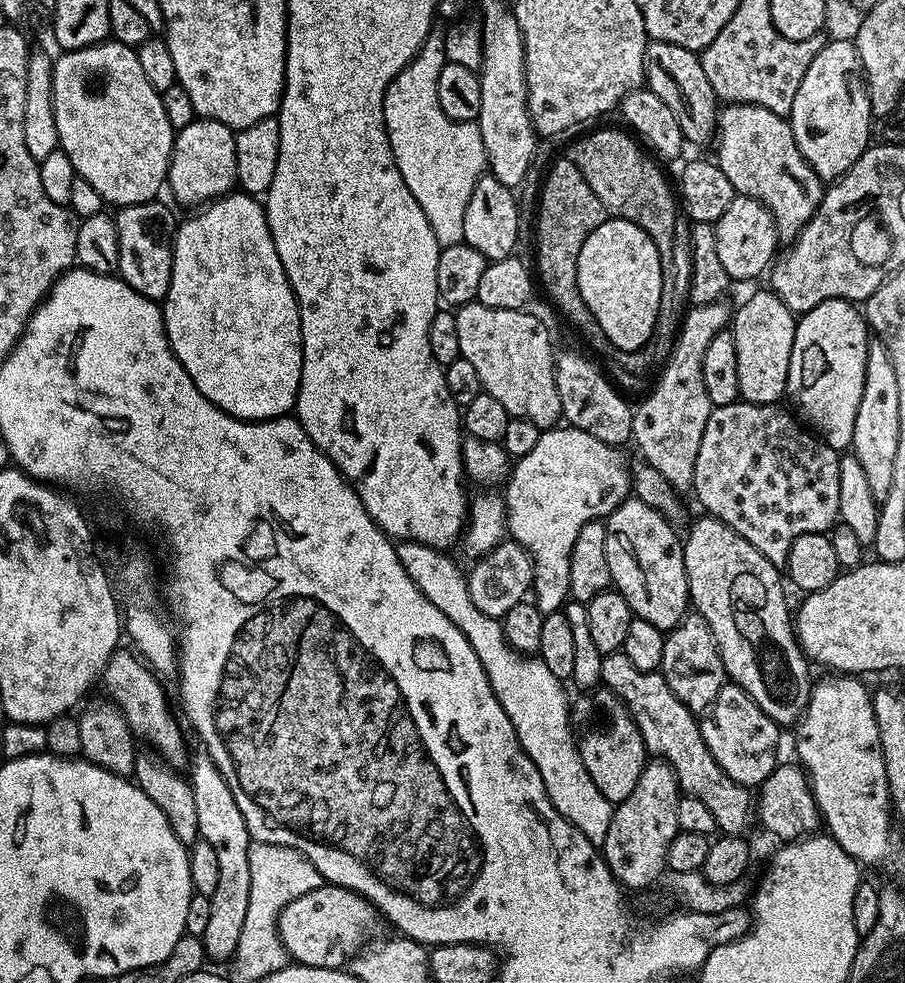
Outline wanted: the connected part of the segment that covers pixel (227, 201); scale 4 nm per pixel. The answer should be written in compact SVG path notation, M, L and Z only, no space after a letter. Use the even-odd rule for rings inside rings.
M243 190L211 201L197 216L181 219L172 240L170 290L162 302L170 346L194 386L214 406L239 420L274 420L296 407L302 378L300 307L257 197Z

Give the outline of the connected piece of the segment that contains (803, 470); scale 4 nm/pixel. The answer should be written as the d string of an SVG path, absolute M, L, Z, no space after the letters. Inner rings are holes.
M743 402L713 408L706 430L702 430L702 446L698 446L691 486L691 491L696 492L697 502L704 507L707 515L726 522L730 530L742 534L742 538L746 538L758 554L777 566L787 565L790 546L794 546L802 534L827 533L840 515L838 462L841 453L809 431L785 408L780 404Z

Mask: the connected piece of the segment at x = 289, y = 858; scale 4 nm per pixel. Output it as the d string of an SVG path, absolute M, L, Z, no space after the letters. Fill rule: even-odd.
M254 842L250 846L250 902L246 905L246 923L242 926L244 952L248 956L268 956L268 948L272 948L272 912L320 887L321 883L319 870L298 850Z

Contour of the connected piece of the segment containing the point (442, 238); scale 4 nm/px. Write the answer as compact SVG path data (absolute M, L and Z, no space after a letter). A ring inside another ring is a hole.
M433 26L418 54L393 78L384 95L384 125L394 162L402 178L406 178L410 194L414 194L418 206L422 206L422 214L426 214L426 222L430 222L430 230L434 230L434 238L438 238L441 248L464 243L462 222L466 222L466 206L470 203L470 194L474 194L474 186L488 167L479 123L446 118L446 114L442 114L442 106L438 106L438 74L442 74L442 66L446 62L444 34L443 27Z

